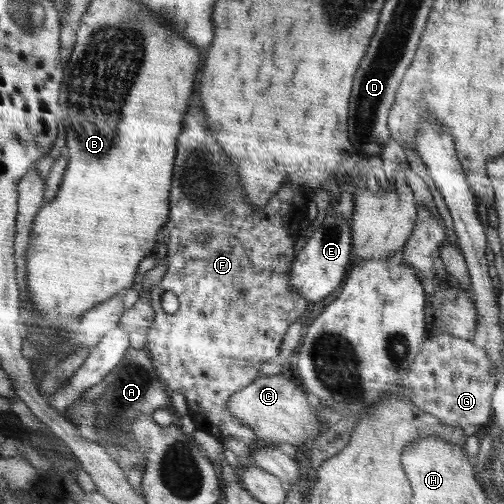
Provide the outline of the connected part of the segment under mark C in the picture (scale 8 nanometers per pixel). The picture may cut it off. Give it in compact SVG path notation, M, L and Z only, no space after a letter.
M259 375L248 386L237 390L227 402L234 418L249 426L257 440L266 446L288 443L310 456L310 447L330 425L315 417L314 401L310 395L284 375Z

